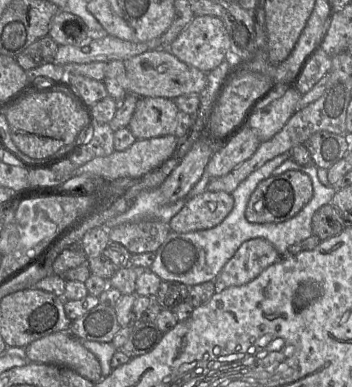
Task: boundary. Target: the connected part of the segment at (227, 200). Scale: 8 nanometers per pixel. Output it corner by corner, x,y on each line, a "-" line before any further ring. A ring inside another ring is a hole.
206,190
186,202
170,220
170,230
187,233
213,228
227,217
233,206
234,200
231,194

